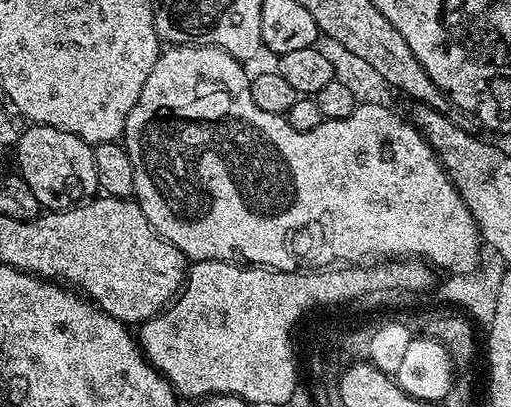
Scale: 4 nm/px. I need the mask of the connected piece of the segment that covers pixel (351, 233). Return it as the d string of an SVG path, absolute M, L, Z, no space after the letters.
M169 46L158 54L155 68L151 68L151 76L147 76L147 84L143 84L143 92L139 92L139 100L127 116L123 145L134 168L135 200L143 208L143 216L147 216L149 223L167 241L175 244L175 248L179 248L186 259L193 262L219 260L252 264L290 272L301 272L306 268L320 270L334 264L369 264L374 260L389 259L420 260L438 271L446 270L444 273L449 276L469 274L478 269L483 251L481 231L467 204L463 204L459 192L441 167L437 153L406 115L404 118L399 111L381 102L362 101L355 112L343 120L326 120L319 124L319 128L311 128L311 132L299 132L291 128L288 117L275 112L263 112L263 108L255 104L249 87L250 75L245 74L245 69L237 59L214 46Z

